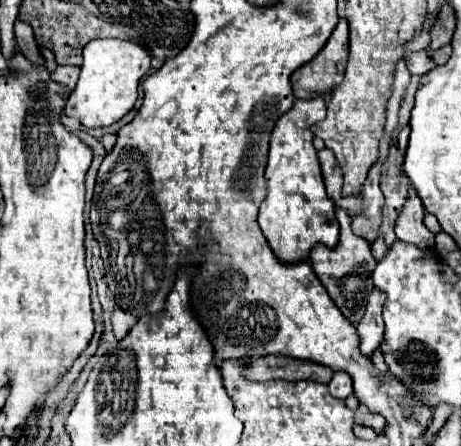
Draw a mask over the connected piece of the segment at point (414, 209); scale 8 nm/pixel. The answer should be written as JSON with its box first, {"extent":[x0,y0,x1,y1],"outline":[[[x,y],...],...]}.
{"extent":[395,191,435,249],"outline":[[[413,191],[397,217],[395,235],[399,241],[413,243],[413,245],[423,247],[423,249],[433,249],[435,235],[423,227],[423,215],[425,215],[423,203],[421,203],[419,195]]]}

